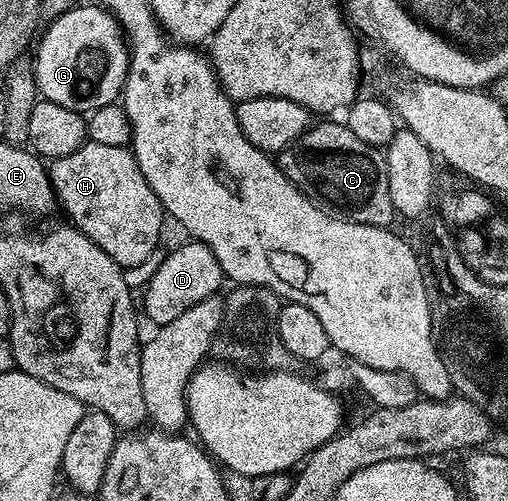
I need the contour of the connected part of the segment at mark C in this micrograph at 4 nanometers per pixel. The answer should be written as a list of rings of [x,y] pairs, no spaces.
[[[334,120],[315,121],[288,149],[277,155],[278,165],[282,167],[288,180],[298,185],[299,192],[307,194],[320,209],[327,210],[334,217],[346,222],[389,227],[390,221],[396,218],[396,213],[388,192],[385,153],[379,147],[364,144],[364,140],[359,140],[341,121],[330,121]]]

